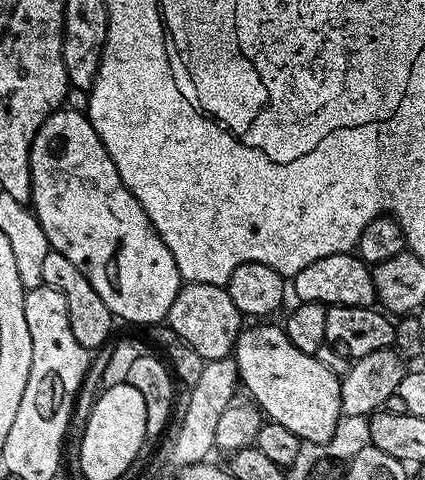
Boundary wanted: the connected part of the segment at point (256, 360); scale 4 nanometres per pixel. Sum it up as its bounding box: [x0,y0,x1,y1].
[233,321,341,444]

